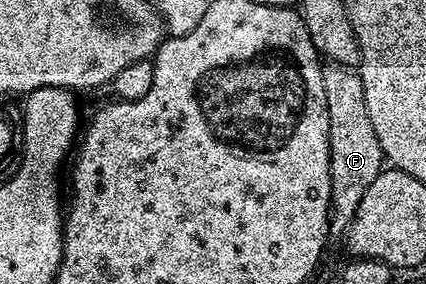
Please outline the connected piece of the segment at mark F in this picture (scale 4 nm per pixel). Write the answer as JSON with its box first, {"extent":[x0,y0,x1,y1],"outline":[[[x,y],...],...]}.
{"extent":[322,65,386,236],"outline":[[[328,65],[322,73],[326,89],[326,113],[330,117],[330,205],[328,206],[328,234],[343,236],[358,213],[362,193],[370,189],[386,160],[382,145],[374,133],[370,112],[366,110],[366,89],[362,89],[359,70]]]}

